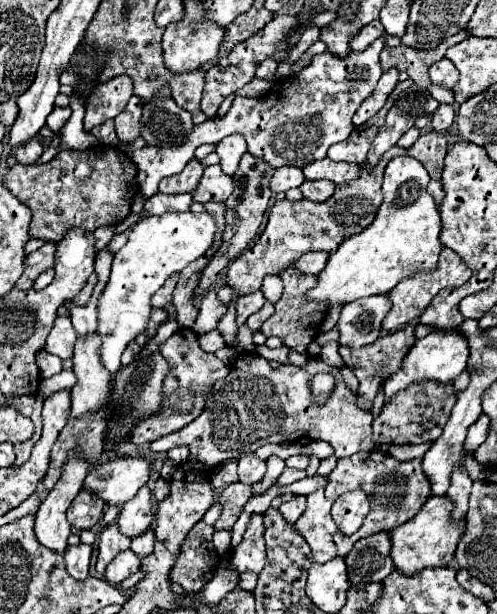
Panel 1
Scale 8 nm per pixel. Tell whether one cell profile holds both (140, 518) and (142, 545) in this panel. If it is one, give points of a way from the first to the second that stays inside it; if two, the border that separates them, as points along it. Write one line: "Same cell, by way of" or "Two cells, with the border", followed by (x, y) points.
Two cells, with the border (131, 538), (144, 534), (144, 531), (147, 531), (149, 529), (149, 526), (154, 521)

